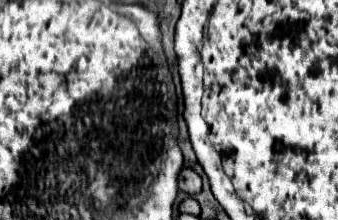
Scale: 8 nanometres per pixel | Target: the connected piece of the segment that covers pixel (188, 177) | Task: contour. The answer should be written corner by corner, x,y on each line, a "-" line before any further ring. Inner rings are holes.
184,168
180,174
180,190
188,194
198,194
202,190
202,178
194,170

